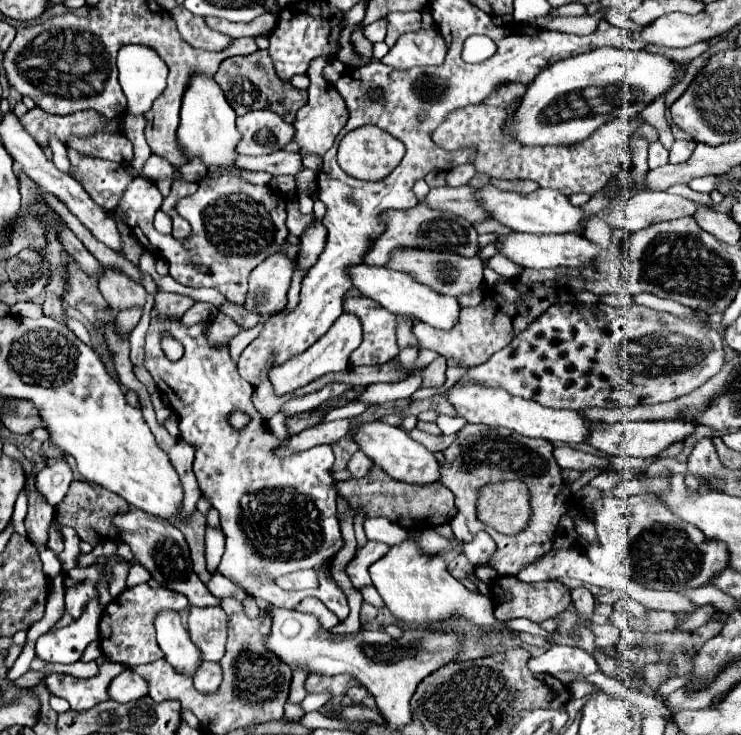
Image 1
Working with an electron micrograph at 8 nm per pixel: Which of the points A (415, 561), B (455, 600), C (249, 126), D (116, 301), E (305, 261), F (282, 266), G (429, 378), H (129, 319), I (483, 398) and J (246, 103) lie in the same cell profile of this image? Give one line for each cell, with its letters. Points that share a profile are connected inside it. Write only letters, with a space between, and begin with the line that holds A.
A B
C
D
E
F
G
H
I
J

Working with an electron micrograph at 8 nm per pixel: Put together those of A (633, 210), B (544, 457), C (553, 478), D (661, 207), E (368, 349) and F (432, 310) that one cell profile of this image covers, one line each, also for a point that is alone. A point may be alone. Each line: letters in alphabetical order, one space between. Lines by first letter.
A D
B C
E
F

